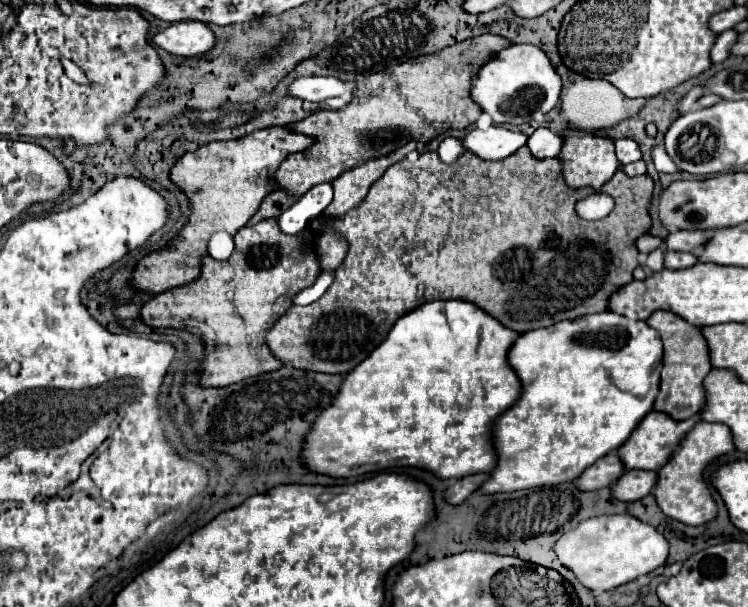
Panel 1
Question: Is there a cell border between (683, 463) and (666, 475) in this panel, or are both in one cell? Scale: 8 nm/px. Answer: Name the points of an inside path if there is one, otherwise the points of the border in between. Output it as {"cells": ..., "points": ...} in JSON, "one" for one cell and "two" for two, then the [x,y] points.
{"cells":"one","points":[[681,472]]}

